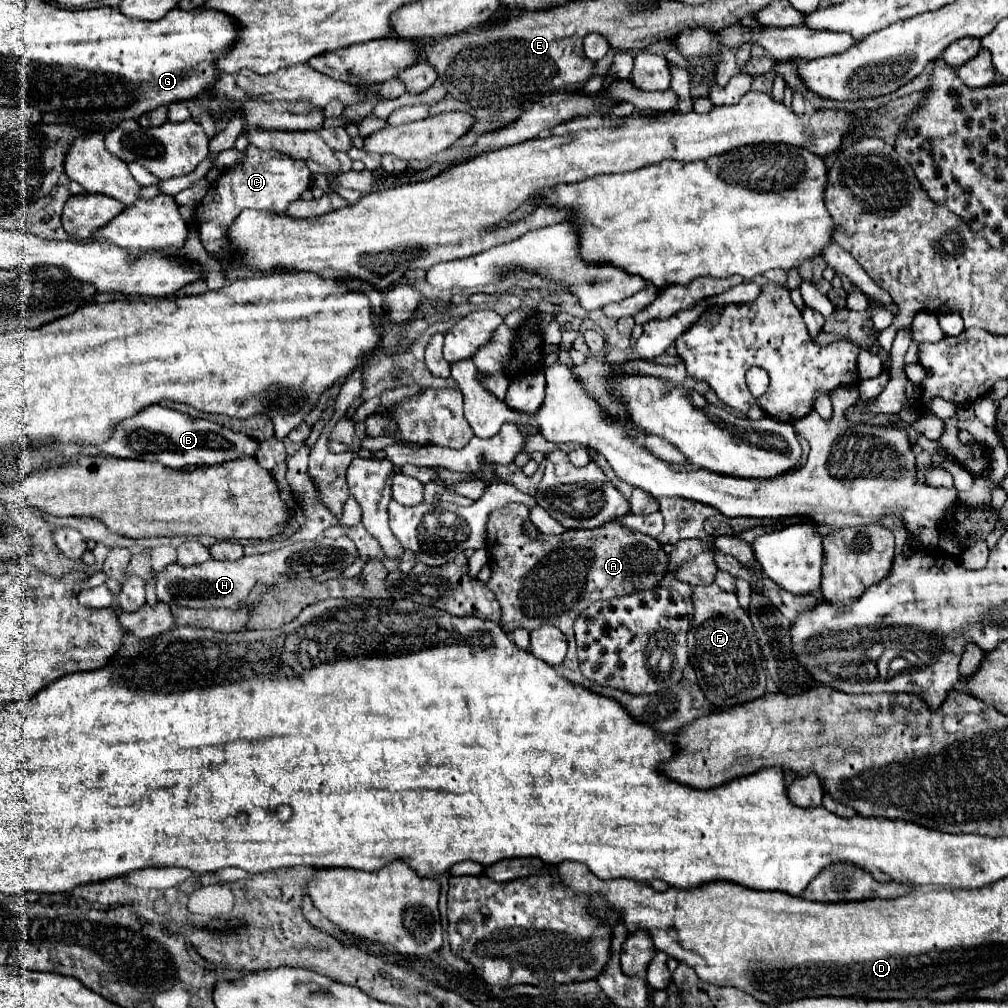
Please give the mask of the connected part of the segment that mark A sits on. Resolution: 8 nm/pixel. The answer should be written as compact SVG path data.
M507 504L491 512L487 524L487 552L491 556L489 566L493 574L487 586L499 598L503 608L501 620L507 634L515 628L531 632L545 624L557 626L569 644L563 664L577 670L579 662L573 638L575 618L597 600L657 588L673 564L655 538L615 522L593 530L565 530L557 536L539 534L531 538L525 532L529 512L525 504Z

